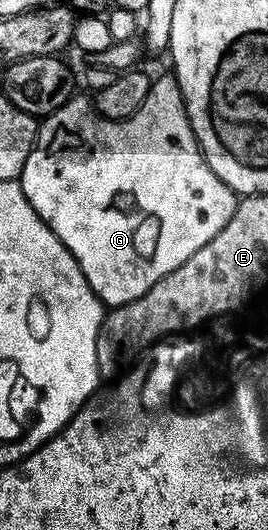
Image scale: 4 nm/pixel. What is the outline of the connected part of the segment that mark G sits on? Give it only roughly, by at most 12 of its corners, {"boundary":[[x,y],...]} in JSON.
{"boundary":[[178,81],[69,97],[20,184],[106,307],[228,227]]}

